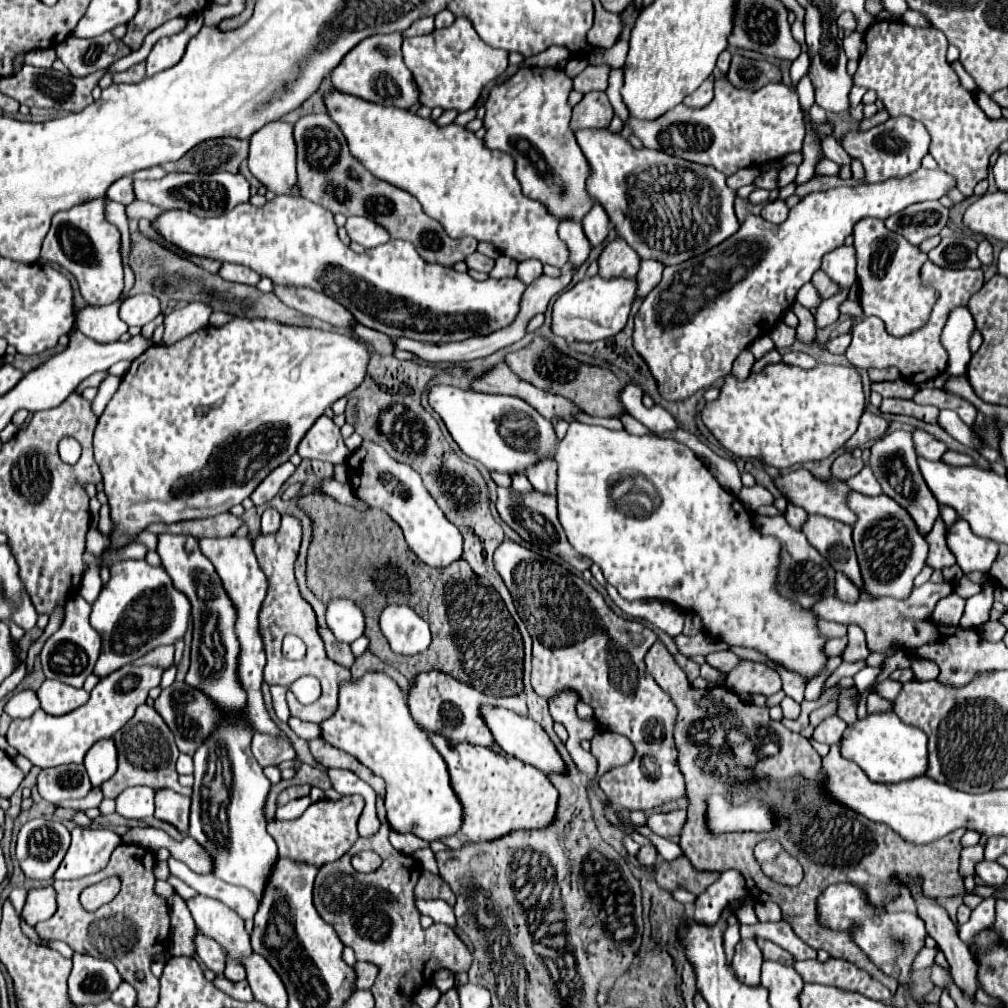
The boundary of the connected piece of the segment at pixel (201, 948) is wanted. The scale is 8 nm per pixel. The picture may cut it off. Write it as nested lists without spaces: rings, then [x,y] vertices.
[[[196,934],[196,948],[198,948],[198,956],[202,958],[202,964],[208,970],[212,970],[214,974],[224,974],[226,958],[224,958],[222,948],[214,940],[210,940],[202,934]]]

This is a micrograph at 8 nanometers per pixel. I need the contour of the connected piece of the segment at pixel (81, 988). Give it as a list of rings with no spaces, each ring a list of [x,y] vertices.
[[[74,954],[74,968],[68,978],[70,1000],[84,1004],[100,1004],[112,996],[120,986],[122,976],[110,960],[94,958],[90,954]]]

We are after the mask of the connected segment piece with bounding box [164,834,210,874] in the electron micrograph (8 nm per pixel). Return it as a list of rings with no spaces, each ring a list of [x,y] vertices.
[[[166,834],[164,846],[170,850],[172,858],[184,862],[190,870],[198,874],[210,874],[210,856],[206,856],[206,852],[202,852],[202,848],[198,848],[198,844],[190,840],[190,836],[186,836],[182,842],[176,842]]]

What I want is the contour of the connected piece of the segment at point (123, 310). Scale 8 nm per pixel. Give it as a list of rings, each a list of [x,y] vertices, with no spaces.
[[[138,294],[130,296],[120,306],[120,318],[128,326],[144,326],[152,322],[162,312],[160,300],[152,294]]]

